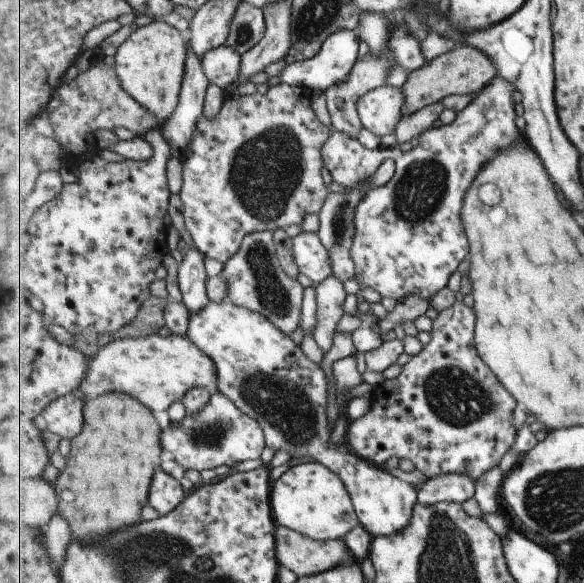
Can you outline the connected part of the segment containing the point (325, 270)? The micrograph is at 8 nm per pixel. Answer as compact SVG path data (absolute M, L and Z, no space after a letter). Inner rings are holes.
M301 231L293 237L293 252L299 270L313 283L321 284L333 274L329 252L318 234Z

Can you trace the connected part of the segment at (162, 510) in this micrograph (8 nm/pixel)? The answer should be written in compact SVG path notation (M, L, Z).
M162 467L157 468L149 492L148 504L158 516L167 516L185 500L185 492L173 475L167 474Z

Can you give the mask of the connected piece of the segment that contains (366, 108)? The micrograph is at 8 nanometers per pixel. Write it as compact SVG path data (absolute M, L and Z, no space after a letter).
M383 85L365 94L357 102L357 112L364 126L377 136L396 134L405 112L403 86Z

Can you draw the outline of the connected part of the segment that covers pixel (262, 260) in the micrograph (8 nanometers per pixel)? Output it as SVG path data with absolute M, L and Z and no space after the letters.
M273 231L247 234L241 250L224 264L220 275L229 286L229 300L233 301L233 304L262 314L284 333L290 334L299 328L303 310L303 286L299 280L293 280L283 270L275 254Z

